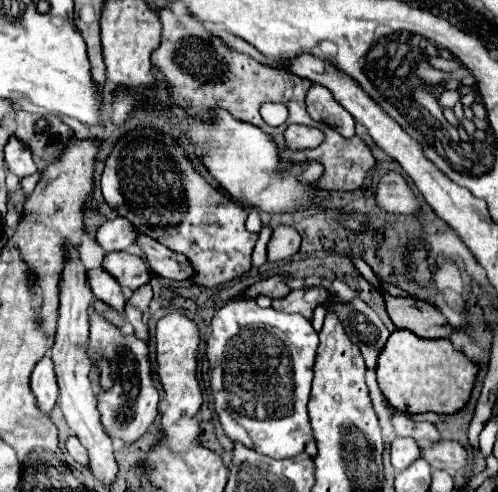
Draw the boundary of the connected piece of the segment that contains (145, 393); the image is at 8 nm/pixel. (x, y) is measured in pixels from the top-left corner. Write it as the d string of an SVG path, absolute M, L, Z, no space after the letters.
M93 308L89 316L89 326L91 326L89 354L93 360L107 358L111 362L111 376L113 376L113 388L111 390L101 388L97 398L103 430L113 438L119 438L125 444L131 444L137 438L141 438L147 432L147 428L153 424L153 420L157 418L159 392L153 384L153 370L149 362L147 344L139 340L135 334L125 336L115 324L103 320L103 316L99 316Z

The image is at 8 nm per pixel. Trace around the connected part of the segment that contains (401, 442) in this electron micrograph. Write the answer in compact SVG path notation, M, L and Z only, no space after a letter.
M395 438L391 444L391 464L397 470L405 470L421 456L421 450L415 440L411 438Z

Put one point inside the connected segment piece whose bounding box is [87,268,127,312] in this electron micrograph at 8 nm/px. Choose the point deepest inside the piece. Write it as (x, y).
(104, 286)

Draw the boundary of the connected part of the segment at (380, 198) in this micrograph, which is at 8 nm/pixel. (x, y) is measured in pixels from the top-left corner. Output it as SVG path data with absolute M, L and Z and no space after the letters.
M397 172L385 174L375 190L375 202L389 214L415 214L419 204L409 190L405 178Z

